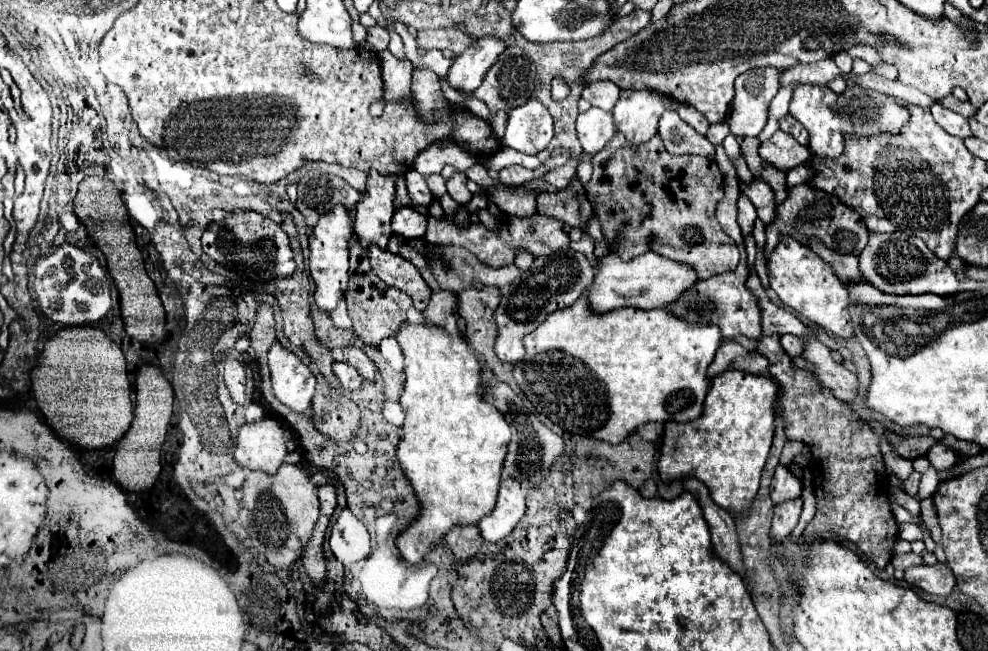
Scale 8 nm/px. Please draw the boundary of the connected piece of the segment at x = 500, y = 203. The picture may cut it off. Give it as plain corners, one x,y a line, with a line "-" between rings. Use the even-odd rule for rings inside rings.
490,188
492,202
504,212
514,216
530,216
536,210
536,194
534,190
526,188

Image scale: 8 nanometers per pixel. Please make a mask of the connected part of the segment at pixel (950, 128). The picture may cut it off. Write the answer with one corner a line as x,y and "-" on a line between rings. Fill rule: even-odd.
936,108
934,110
934,120
952,136
958,136
958,138
968,138
972,136
970,132
970,126
968,126
968,118
948,110
948,108

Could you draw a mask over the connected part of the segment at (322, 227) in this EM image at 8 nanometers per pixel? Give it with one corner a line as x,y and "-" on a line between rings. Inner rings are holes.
334,206
328,214
320,216
318,224
310,234
310,276
314,278
316,290
314,300
316,308
324,314
332,314
332,310
342,300
342,294
348,286
348,242
352,238
352,222
350,214
342,206

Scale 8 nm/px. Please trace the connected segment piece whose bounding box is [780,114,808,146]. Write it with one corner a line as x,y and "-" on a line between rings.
786,114
780,120
780,130
790,134
790,136
794,136
796,142
800,142
802,146
808,146
808,132
806,132
806,128
802,128
802,124
796,118
792,118
790,114

